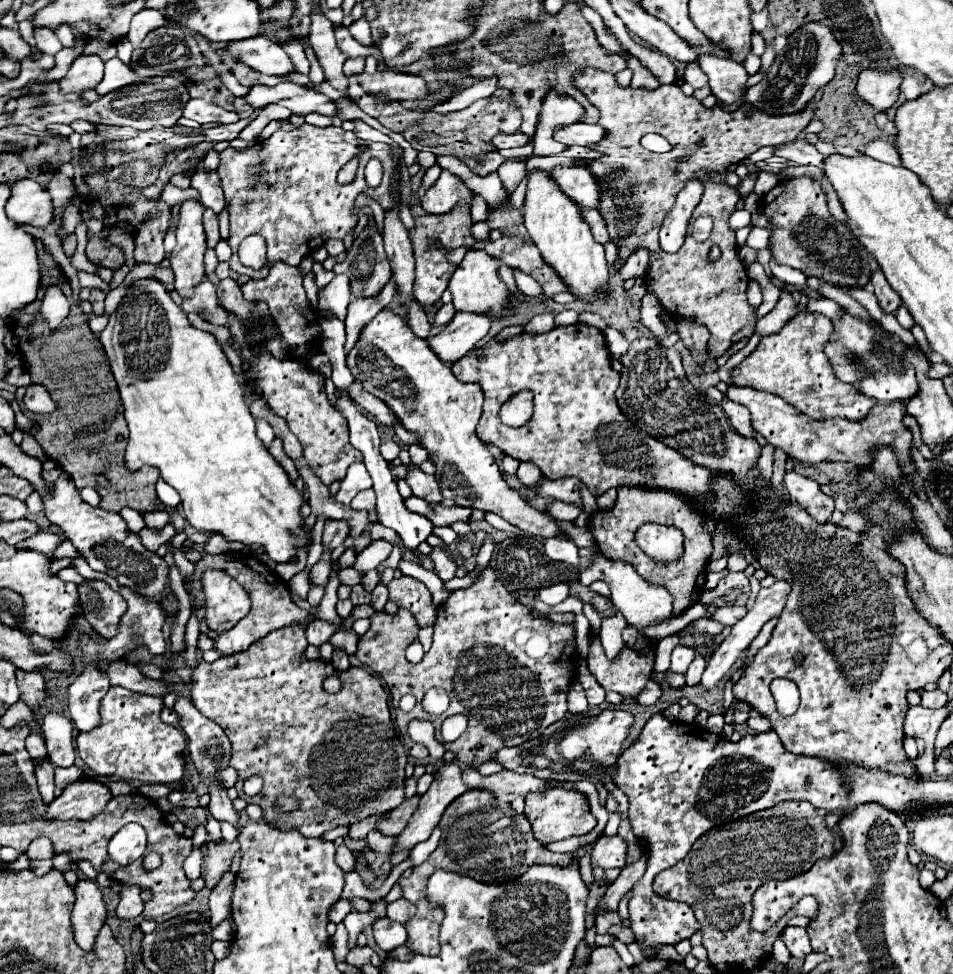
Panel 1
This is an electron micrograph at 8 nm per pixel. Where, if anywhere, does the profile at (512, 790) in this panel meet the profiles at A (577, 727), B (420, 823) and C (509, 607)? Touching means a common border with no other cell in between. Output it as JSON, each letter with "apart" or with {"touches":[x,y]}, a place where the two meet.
{"A":{"touches":[524,773]},"B":{"touches":[462,779]},"C":{"touches":[470,767]}}

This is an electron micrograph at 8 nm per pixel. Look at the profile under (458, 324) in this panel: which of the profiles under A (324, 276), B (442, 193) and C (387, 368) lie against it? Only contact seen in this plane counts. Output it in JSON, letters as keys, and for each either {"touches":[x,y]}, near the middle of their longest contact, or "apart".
{"A":"apart","B":"apart","C":{"touches":[436,353]}}

